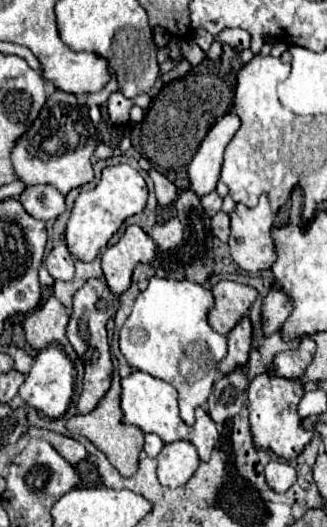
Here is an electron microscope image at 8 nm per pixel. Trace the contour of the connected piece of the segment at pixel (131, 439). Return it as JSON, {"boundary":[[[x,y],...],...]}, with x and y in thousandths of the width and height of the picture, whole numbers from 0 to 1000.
{"boundary":[[[352,708],[339,738],[321,746],[321,753],[303,761],[303,769],[266,784],[266,787],[229,787],[205,799],[205,814],[229,825],[260,825],[297,852],[309,852],[346,886],[376,905],[407,905],[425,886],[425,860],[437,852],[437,818],[407,806],[370,803],[370,715]]]}

